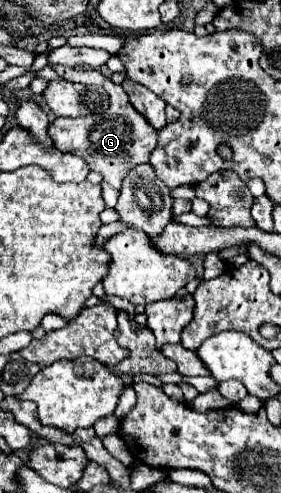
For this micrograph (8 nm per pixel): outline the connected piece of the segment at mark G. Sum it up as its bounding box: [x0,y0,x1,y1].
[49,67,159,189]

